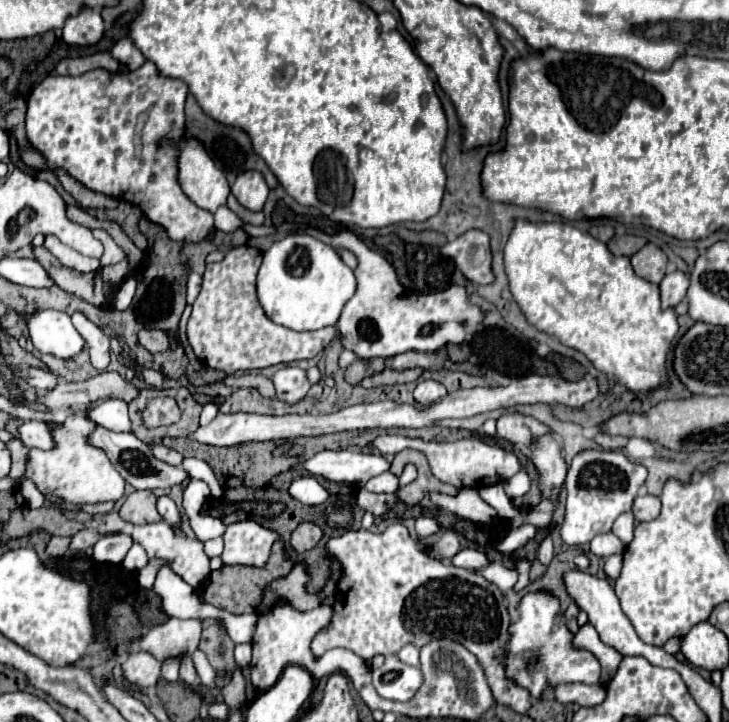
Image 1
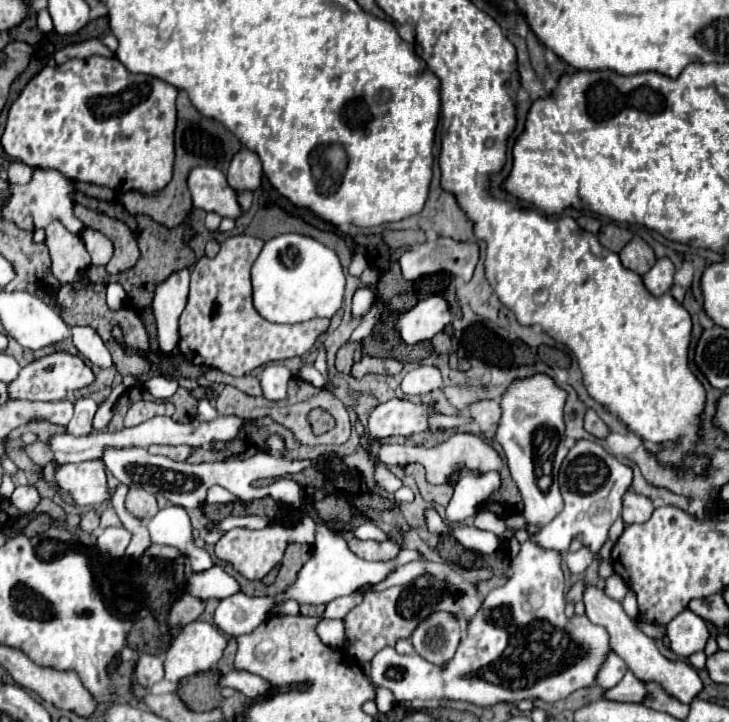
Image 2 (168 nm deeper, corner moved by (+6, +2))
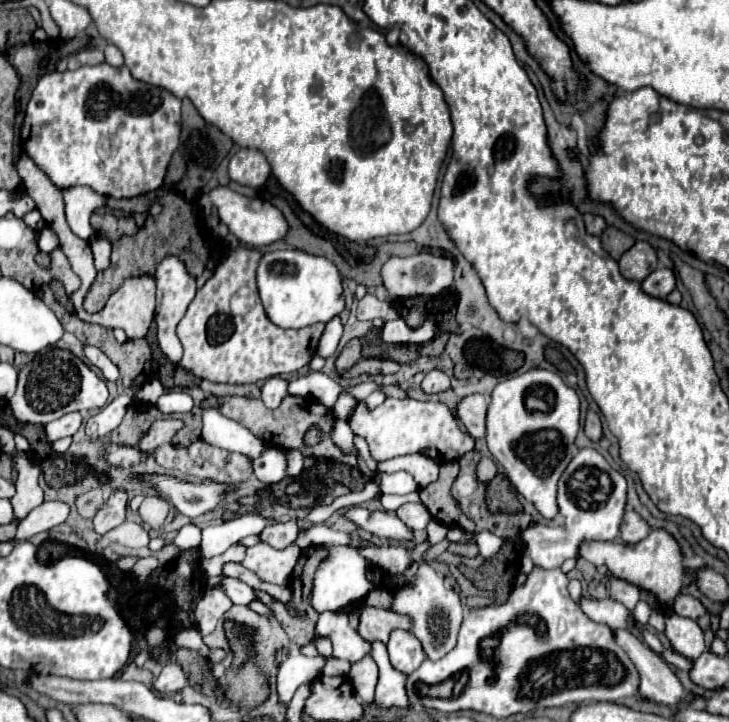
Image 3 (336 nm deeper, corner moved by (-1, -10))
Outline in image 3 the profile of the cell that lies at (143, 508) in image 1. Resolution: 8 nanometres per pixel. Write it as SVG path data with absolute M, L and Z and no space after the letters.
M145 496L143 504L139 506L139 516L151 530L159 530L163 526L167 512L169 504L159 496Z

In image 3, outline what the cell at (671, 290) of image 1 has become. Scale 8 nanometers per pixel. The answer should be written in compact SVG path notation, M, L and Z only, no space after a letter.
M659 268L651 272L643 282L643 292L647 292L653 298L665 300L673 290L675 290L675 274L669 268Z

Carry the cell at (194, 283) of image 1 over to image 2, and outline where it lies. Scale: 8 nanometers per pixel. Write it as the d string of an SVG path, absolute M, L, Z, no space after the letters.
M188 268L172 272L154 290L152 312L158 326L158 344L164 354L170 354L178 344L178 318L188 298Z

